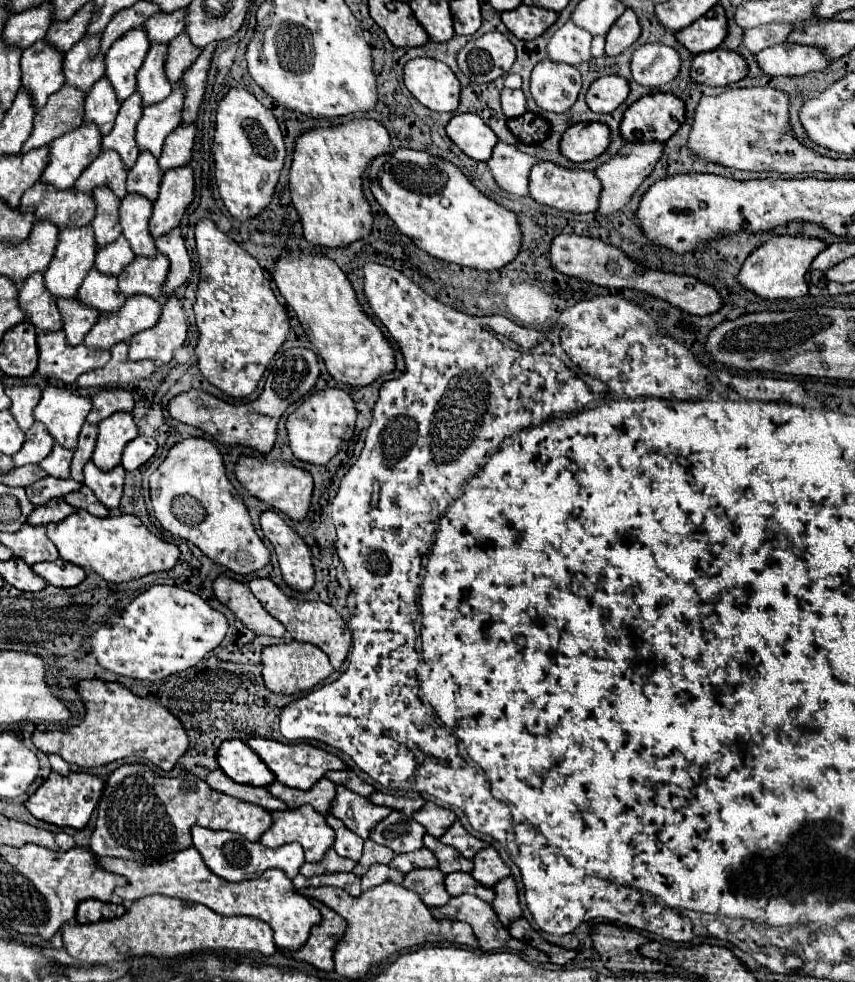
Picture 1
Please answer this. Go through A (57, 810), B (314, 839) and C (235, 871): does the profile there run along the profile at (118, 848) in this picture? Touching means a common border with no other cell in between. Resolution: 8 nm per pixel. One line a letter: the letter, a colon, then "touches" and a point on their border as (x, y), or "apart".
A: touches (101, 793)
B: touches (267, 828)
C: touches (219, 830)

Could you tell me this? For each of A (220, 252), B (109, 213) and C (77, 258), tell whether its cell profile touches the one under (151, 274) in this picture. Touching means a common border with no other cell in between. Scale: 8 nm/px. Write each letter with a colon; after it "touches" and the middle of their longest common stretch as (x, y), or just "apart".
A: apart
B: apart
C: apart

